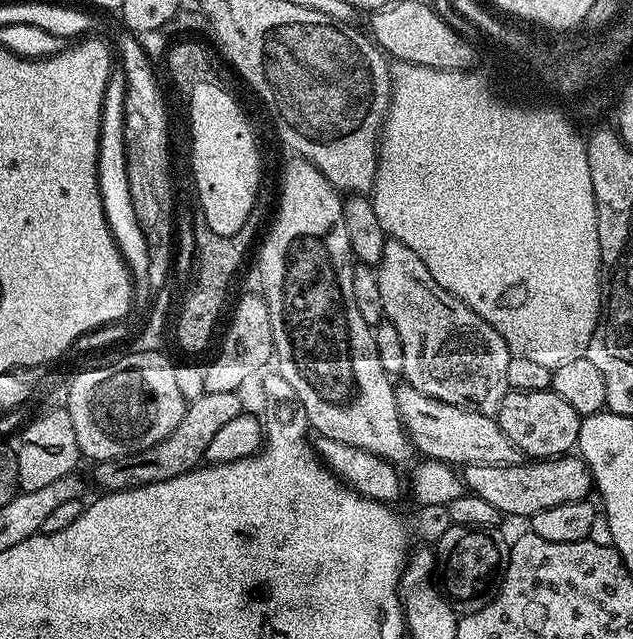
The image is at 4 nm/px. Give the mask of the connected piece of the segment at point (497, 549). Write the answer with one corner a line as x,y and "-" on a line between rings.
450,524
450,526
448,526
445,531
441,533
440,538
436,539
435,566
439,571
439,582
443,587
443,593
445,597
453,603
453,609
460,612
461,614
470,614
471,612
475,612
479,608
483,608
487,604
491,604
491,600
495,600
495,596
499,592
501,581
503,580
503,576
505,575
505,569
507,568
507,564
509,563
509,547
511,545
510,539
508,537
505,539
499,531
500,529
497,528
488,530
487,528
479,528
478,526
455,526

